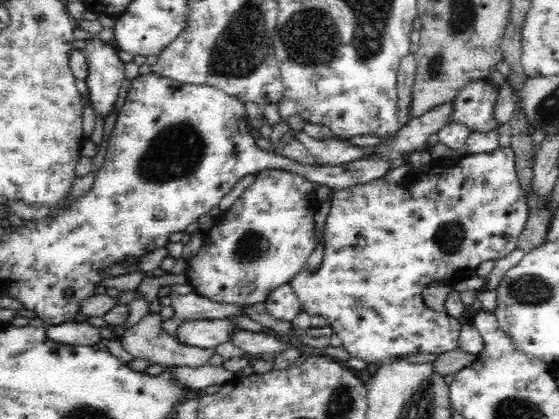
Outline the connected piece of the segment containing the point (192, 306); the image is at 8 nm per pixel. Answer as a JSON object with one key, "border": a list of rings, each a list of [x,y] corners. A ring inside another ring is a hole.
{"border":[[[194,290],[185,295],[171,293],[170,296],[174,314],[172,318],[160,320],[160,329],[171,337],[175,336],[180,324],[186,321],[228,319],[244,308],[244,305],[214,302]]]}

